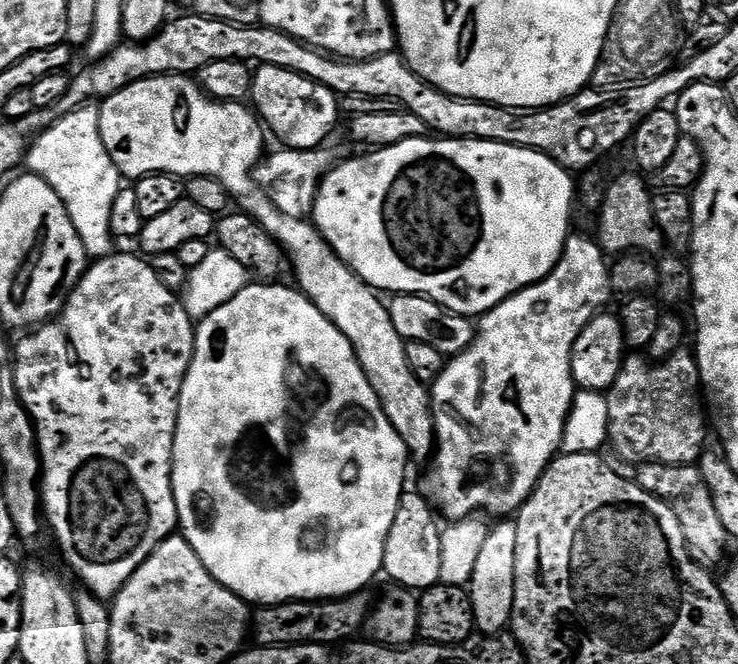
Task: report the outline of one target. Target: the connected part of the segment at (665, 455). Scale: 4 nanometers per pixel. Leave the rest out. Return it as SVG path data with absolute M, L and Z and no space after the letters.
M681 348L667 360L651 362L645 355L627 355L618 378L607 392L610 412L608 438L611 449L621 461L695 465L706 450L706 416L700 383L700 368L691 351Z

